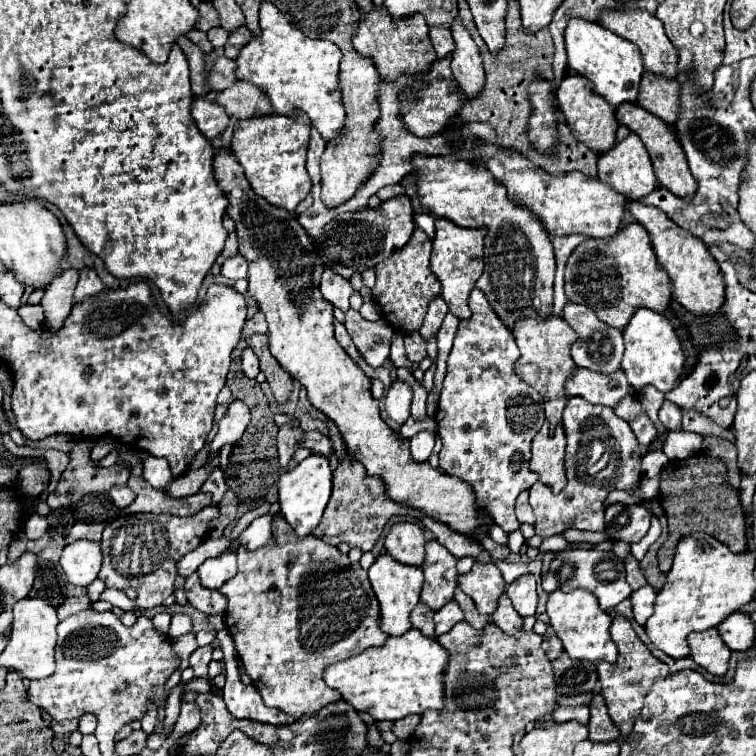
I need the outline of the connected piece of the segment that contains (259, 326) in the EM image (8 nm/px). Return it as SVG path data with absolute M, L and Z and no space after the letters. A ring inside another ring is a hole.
M256 312L254 318L246 320L242 329L242 336L247 340L253 334L267 334L267 332L268 325L267 322L264 322L264 314L262 312Z

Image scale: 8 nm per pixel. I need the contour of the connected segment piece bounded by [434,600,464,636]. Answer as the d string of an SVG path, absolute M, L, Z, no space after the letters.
M450 600L448 604L444 604L436 614L434 614L434 624L436 624L436 636L442 636L446 634L456 622L460 622L464 616L462 616L462 610L458 608L458 604L454 600Z

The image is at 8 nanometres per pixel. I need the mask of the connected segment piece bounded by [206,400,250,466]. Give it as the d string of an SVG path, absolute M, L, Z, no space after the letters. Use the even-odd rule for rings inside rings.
M234 400L230 406L228 406L228 412L226 416L220 420L218 424L218 434L216 434L216 440L212 442L212 448L210 448L210 454L208 454L208 460L206 460L206 466L210 466L212 458L220 452L222 446L226 444L236 444L240 440L240 436L244 434L246 426L248 426L248 420L250 420L250 412L248 412L248 406L240 400Z

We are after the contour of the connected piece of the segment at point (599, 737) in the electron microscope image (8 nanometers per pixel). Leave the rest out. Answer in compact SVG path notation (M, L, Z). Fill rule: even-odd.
M594 690L594 696L592 696L592 702L590 702L588 730L590 730L588 738L592 742L610 742L610 740L620 738L620 732L618 732L616 724L608 716L608 708L604 704L604 698L602 698L600 690Z

